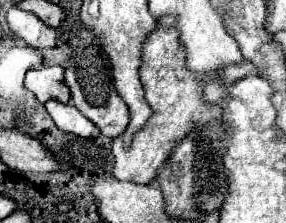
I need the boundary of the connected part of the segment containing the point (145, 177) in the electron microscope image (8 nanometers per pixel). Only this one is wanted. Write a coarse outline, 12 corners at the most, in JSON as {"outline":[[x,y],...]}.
{"outline":[[174,16],[142,44],[140,82],[152,108],[112,176],[152,184],[172,144],[220,118],[186,68]]}

